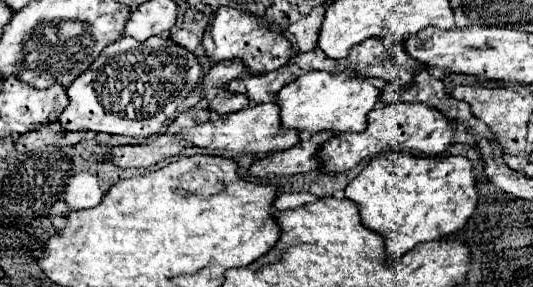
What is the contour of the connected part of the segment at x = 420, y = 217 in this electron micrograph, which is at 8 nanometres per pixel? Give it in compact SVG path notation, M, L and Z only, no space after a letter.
M388 152L372 158L344 194L360 206L362 222L386 238L388 258L398 260L422 242L460 230L476 210L478 182L472 174L472 162L464 156L446 156L432 164L430 156Z

